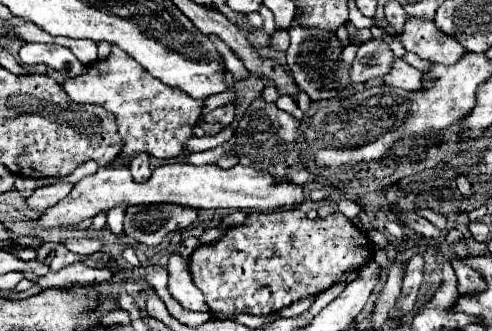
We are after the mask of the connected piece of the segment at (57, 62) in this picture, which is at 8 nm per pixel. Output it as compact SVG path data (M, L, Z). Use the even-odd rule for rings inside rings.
M23 44L21 46L21 62L23 64L47 64L53 70L59 70L61 74L81 74L85 66L75 58L75 54L57 44Z

